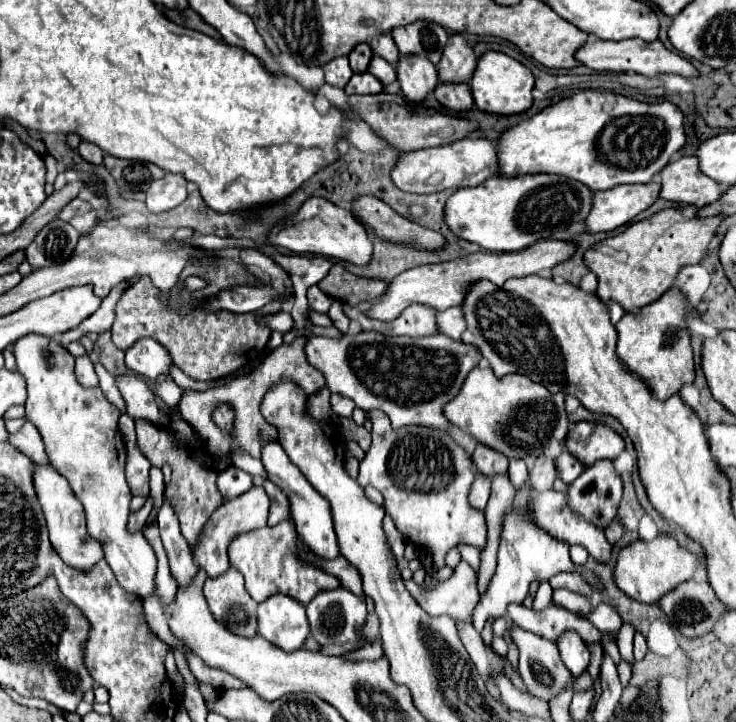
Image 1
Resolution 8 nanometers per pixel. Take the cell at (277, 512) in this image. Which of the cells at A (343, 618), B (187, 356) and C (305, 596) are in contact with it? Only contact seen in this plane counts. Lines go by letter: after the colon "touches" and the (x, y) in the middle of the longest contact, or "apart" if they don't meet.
A: apart
B: apart
C: touches (278, 523)

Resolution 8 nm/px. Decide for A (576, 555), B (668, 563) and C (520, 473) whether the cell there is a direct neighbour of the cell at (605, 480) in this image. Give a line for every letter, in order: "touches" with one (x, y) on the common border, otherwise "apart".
A: apart
B: apart
C: apart

